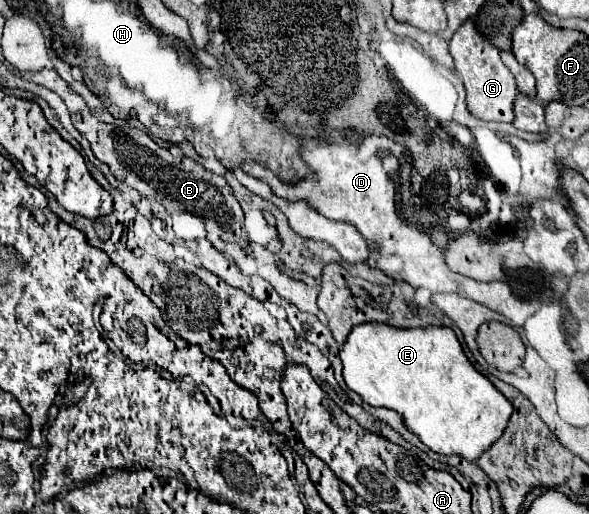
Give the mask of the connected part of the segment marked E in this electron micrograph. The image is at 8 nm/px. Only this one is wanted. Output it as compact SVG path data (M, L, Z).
M363 323L349 333L339 357L343 361L343 377L349 389L359 393L369 405L387 407L403 415L405 425L417 433L429 449L441 455L459 455L469 461L479 459L483 451L503 435L513 413L511 401L485 375L475 371L451 327L397 329L387 323Z

